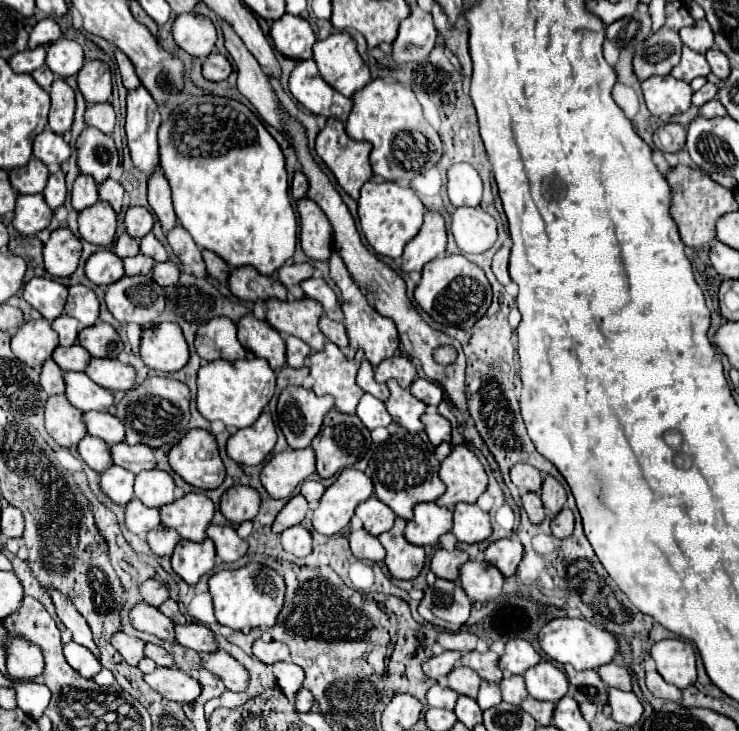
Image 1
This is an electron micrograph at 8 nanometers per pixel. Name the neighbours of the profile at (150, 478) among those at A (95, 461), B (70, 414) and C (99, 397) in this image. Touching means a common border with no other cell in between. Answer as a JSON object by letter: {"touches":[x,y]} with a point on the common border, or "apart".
{"A":"apart","B":"apart","C":"apart"}

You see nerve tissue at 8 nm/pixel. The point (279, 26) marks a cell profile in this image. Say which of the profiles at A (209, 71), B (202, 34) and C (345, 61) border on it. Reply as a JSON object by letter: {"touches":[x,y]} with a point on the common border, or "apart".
{"A":"apart","B":"apart","C":{"touches":[312,49]}}

